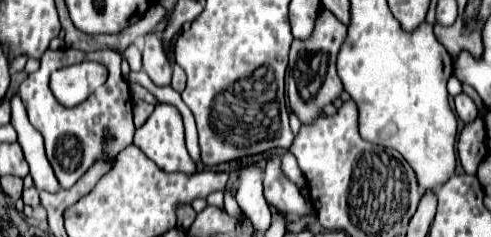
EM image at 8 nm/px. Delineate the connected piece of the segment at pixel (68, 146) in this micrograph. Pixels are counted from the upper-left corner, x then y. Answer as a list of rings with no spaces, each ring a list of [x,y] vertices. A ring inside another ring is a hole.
[[[48,49],[42,55],[40,69],[30,73],[18,89],[18,95],[22,97],[22,101],[26,105],[30,123],[42,133],[42,137],[46,141],[46,155],[48,155],[48,161],[56,173],[56,179],[62,189],[70,189],[80,179],[80,175],[94,163],[94,159],[116,157],[133,142],[132,97],[130,97],[130,87],[120,73],[120,61],[122,61],[122,57],[116,51],[96,51],[96,53],[86,55],[76,49],[58,49],[58,51]],[[84,59],[98,61],[108,69],[106,83],[100,89],[96,89],[78,107],[66,109],[62,105],[56,105],[56,99],[48,87],[50,73],[60,67],[66,67],[66,65],[82,63]],[[106,127],[112,133],[112,143],[108,147],[104,147],[104,129]]]

